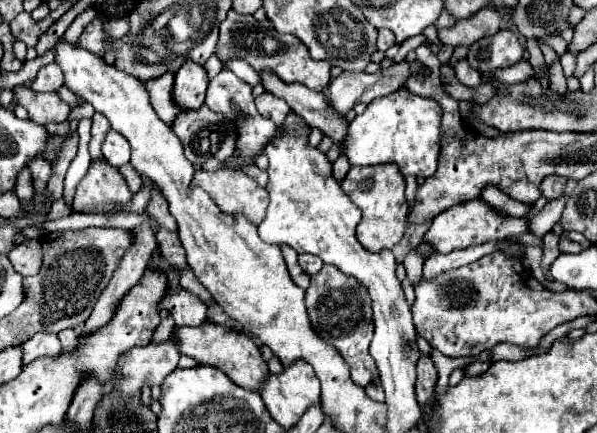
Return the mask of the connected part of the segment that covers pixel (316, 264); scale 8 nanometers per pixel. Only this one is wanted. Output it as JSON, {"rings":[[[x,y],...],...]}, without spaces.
{"rings":[[[299,255],[299,265],[307,275],[315,275],[323,267],[323,261],[317,255]]]}

